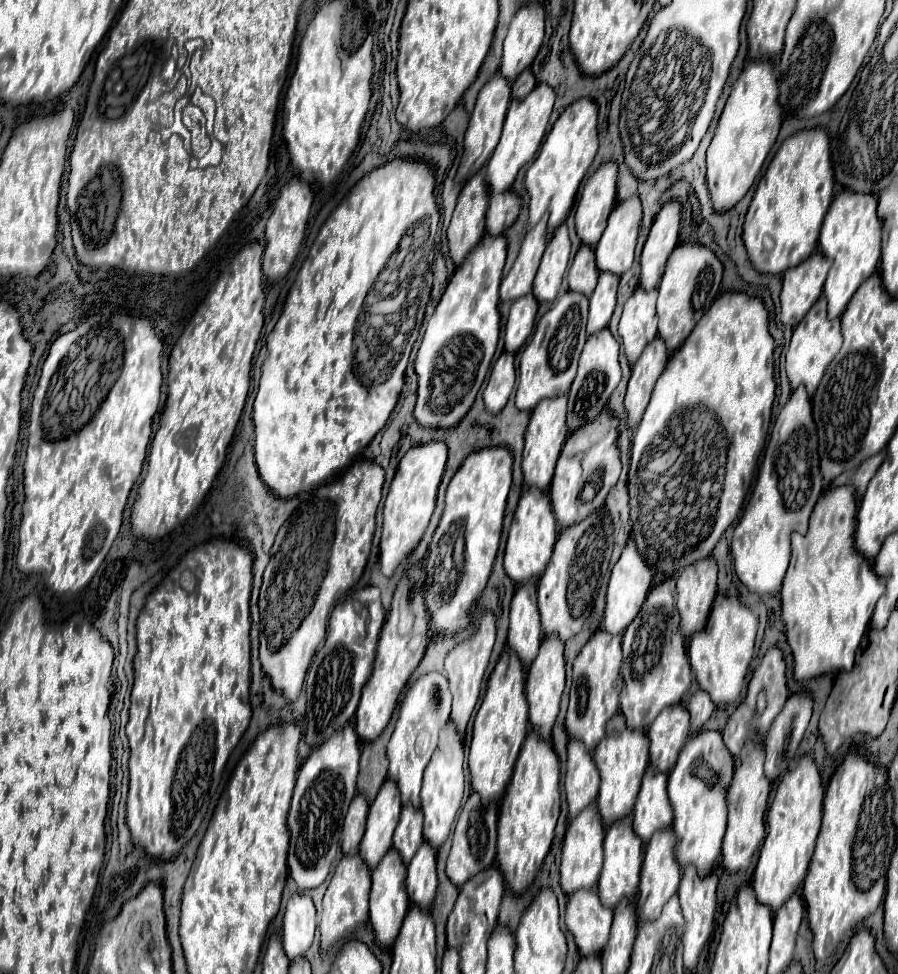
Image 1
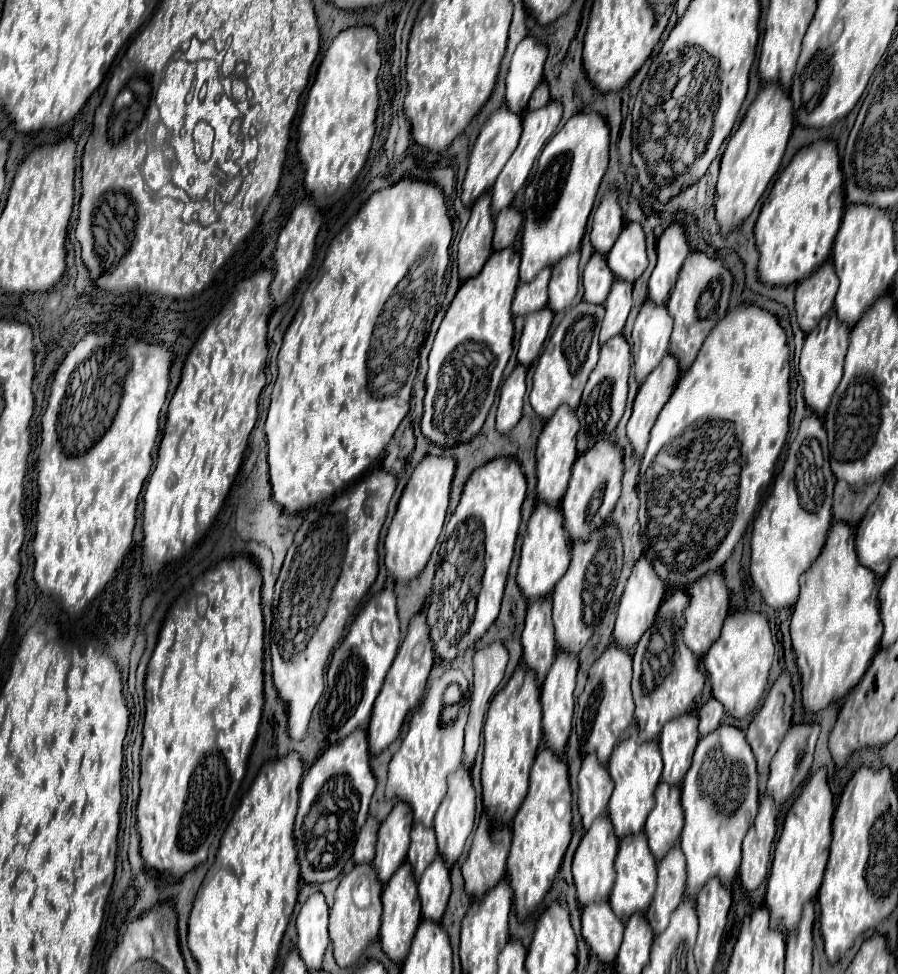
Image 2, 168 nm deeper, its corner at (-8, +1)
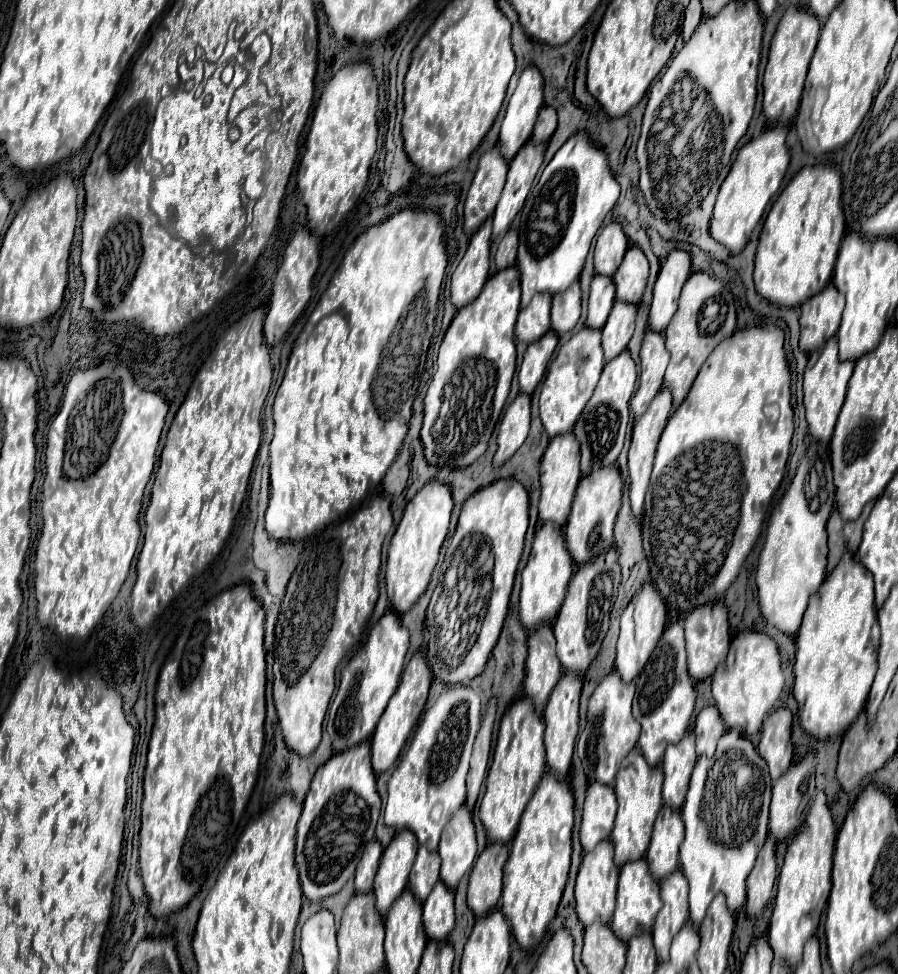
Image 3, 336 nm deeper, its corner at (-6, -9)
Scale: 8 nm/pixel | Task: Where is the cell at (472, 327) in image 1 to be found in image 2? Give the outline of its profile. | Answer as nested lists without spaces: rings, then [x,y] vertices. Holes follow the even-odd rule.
[[[508,247],[494,251],[482,273],[464,281],[450,303],[430,351],[422,433],[440,447],[468,443],[482,429],[512,355],[512,299],[518,285],[520,255]]]

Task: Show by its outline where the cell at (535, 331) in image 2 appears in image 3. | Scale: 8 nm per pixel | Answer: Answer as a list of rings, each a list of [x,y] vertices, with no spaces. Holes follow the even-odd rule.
[[[550,329],[546,335],[542,335],[532,345],[528,345],[520,371],[518,371],[518,381],[520,381],[522,393],[530,395],[534,391],[534,387],[540,383],[540,379],[544,377],[546,365],[556,349],[556,343],[558,343],[558,335]]]

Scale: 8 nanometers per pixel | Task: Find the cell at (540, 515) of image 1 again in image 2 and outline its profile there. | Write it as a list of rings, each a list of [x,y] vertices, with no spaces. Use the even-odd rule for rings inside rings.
[[[538,503],[530,523],[528,531],[524,535],[522,543],[522,557],[520,557],[520,567],[518,567],[518,585],[522,589],[522,595],[526,599],[542,599],[548,593],[552,593],[554,585],[560,581],[560,577],[566,573],[570,565],[570,539],[564,529],[564,517],[562,511],[556,507],[550,507],[548,503]]]

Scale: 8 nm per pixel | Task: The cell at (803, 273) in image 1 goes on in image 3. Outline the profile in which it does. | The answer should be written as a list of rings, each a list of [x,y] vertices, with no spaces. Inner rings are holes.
[[[834,285],[824,287],[824,291],[820,291],[818,295],[812,295],[800,305],[800,347],[802,351],[810,353],[814,349],[820,349],[824,345],[824,339],[830,339],[838,331],[842,309],[844,309],[844,297]]]

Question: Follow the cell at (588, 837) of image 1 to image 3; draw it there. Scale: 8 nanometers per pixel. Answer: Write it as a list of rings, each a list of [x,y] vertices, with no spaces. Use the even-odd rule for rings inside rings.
[[[600,841],[590,853],[584,855],[578,877],[576,877],[576,913],[584,925],[590,925],[594,919],[608,923],[612,919],[616,907],[616,883],[618,883],[618,867],[612,861],[614,847],[612,841]]]

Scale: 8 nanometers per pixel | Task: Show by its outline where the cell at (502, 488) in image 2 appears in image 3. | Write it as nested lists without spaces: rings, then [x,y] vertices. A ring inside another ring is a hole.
[[[498,479],[492,485],[478,489],[464,501],[456,533],[450,539],[448,547],[456,547],[456,543],[460,543],[460,539],[468,539],[468,535],[484,535],[484,539],[488,539],[488,547],[492,547],[492,595],[488,595],[488,615],[484,615],[484,627],[480,627],[476,643],[468,647],[468,655],[464,655],[464,659],[460,659],[456,667],[444,667],[444,683],[466,683],[482,673],[492,653],[492,647],[498,641],[508,611],[510,591],[524,549],[526,529],[528,529],[528,493],[524,485],[516,479]]]

